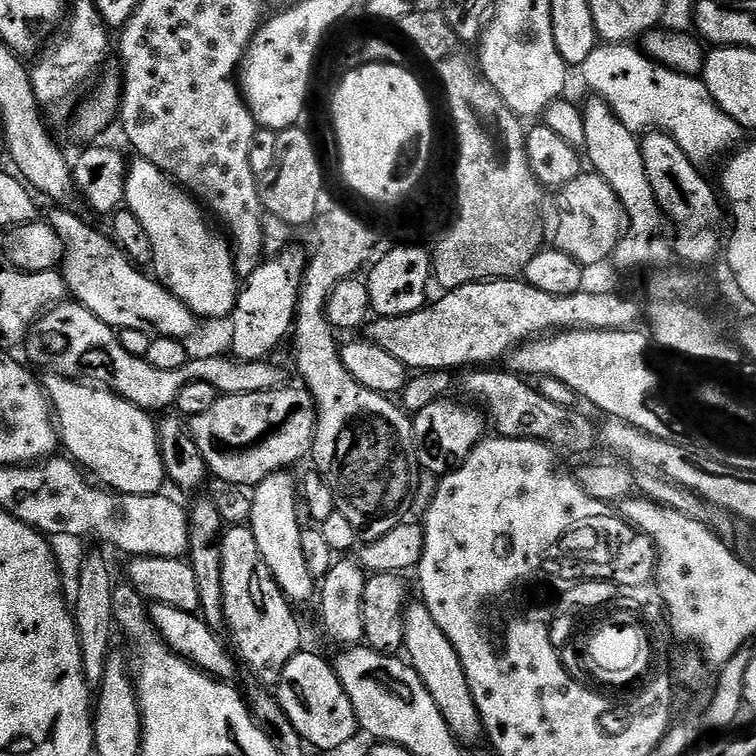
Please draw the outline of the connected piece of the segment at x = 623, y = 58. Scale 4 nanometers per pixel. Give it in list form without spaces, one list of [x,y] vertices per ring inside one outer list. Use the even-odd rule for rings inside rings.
[[[601,43],[578,68],[591,95],[602,100],[622,126],[633,134],[643,134],[653,128],[672,136],[696,166],[711,156],[731,153],[741,143],[740,124],[718,107],[699,77],[661,67],[632,47],[627,43]]]

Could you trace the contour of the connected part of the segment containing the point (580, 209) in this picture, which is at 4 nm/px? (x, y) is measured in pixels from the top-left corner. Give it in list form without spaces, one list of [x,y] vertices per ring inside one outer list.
[[[578,175],[557,193],[556,208],[547,209],[550,214],[548,235],[543,241],[560,253],[569,254],[580,265],[598,264],[611,255],[622,230],[622,209],[612,192],[600,182],[591,184],[585,175]]]

